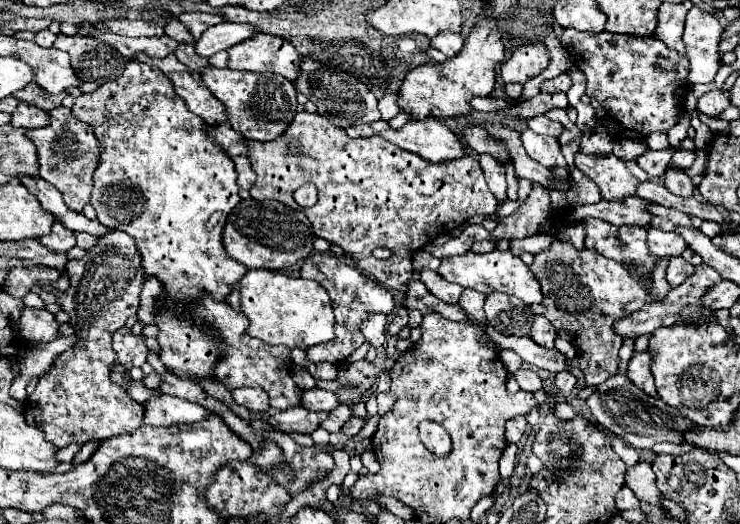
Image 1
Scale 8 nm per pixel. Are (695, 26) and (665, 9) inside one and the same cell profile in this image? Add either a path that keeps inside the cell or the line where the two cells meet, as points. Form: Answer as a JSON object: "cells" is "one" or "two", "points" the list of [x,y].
{"cells":"two","points":[[684,55],[685,45],[683,44],[683,32],[685,29],[685,18],[688,14],[688,11]]}

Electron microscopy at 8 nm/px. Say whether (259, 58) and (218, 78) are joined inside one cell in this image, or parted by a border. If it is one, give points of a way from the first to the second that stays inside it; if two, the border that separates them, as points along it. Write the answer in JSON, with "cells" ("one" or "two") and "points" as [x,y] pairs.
{"cells":"two","points":[[228,68],[238,71],[277,73],[278,75],[285,77],[286,79],[288,79],[288,81],[291,81],[293,84],[295,84]]}

